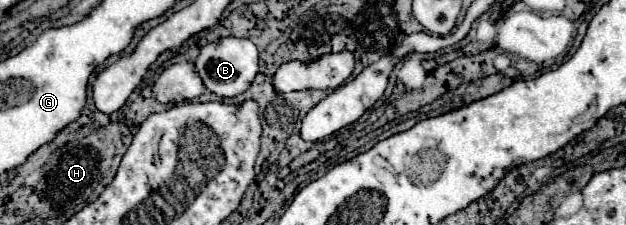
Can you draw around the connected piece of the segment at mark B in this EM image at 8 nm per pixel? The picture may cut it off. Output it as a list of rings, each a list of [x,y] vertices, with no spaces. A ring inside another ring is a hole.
[[[227,37],[217,43],[205,45],[193,63],[209,91],[213,91],[221,97],[235,97],[239,93],[245,93],[249,89],[249,85],[253,83],[257,69],[259,69],[259,55],[257,55],[257,47],[253,45],[253,41]]]

